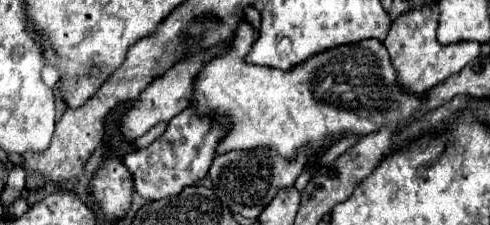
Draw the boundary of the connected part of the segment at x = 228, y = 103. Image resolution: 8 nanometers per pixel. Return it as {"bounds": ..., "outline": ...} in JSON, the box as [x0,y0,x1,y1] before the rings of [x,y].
{"bounds":[193,24,421,168],"outline":[[[241,24],[231,36],[227,52],[213,58],[195,80],[193,102],[197,104],[197,110],[209,112],[209,114],[213,112],[213,116],[215,112],[217,114],[227,112],[233,124],[233,130],[221,142],[221,148],[217,150],[217,154],[229,152],[229,150],[251,150],[257,146],[273,146],[277,148],[281,156],[285,156],[287,160],[293,160],[299,148],[303,144],[309,144],[307,162],[313,168],[315,162],[321,158],[321,154],[331,146],[331,142],[327,140],[329,134],[333,134],[335,138],[349,136],[349,134],[367,136],[369,132],[379,130],[383,124],[387,126],[399,124],[401,120],[411,116],[413,110],[421,102],[419,96],[407,94],[395,84],[395,68],[391,66],[389,52],[377,40],[363,40],[363,42],[325,50],[313,56],[311,60],[295,66],[289,72],[247,64],[243,58],[249,52],[253,42],[255,42],[255,30],[249,24]]]}

